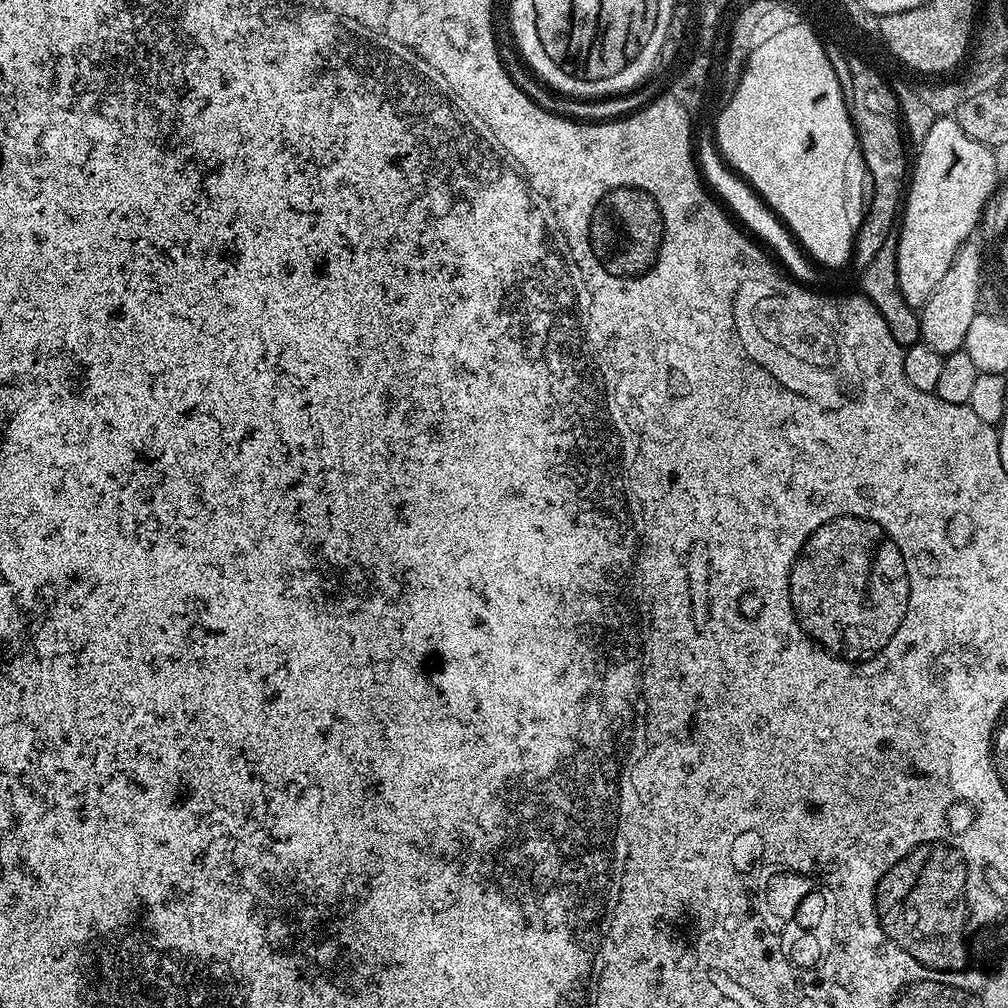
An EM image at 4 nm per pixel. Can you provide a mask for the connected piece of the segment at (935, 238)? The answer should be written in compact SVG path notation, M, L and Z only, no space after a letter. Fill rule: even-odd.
M938 118L930 127L925 140L918 146L917 152L920 153L914 156L914 167L910 172L906 199L902 204L902 219L898 224L900 237L896 265L902 298L906 298L911 308L919 310L924 307L930 294L934 294L938 282L942 282L946 275L946 270L950 270L961 246L967 240L973 239L975 232L972 231L981 227L984 207L998 191L998 175L995 168L995 151L989 145L967 136L955 118Z

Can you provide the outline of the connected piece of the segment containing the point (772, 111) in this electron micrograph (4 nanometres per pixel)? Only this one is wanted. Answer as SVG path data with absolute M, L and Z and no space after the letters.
M791 28L759 46L746 62L732 97L719 109L718 115L724 152L736 160L736 169L755 183L758 194L787 217L792 235L807 255L825 269L840 268L847 260L849 263L866 207L864 159L834 66L827 54L820 51L810 31Z

